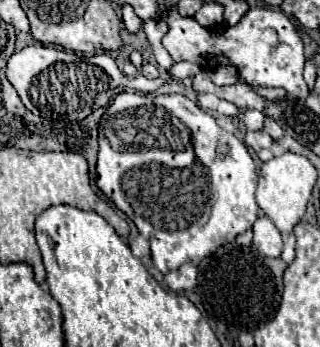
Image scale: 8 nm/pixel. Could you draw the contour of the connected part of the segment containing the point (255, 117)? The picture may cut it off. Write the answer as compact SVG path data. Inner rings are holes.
M246 110L242 114L244 118L244 124L248 130L262 130L262 124L264 124L264 114L260 110Z

